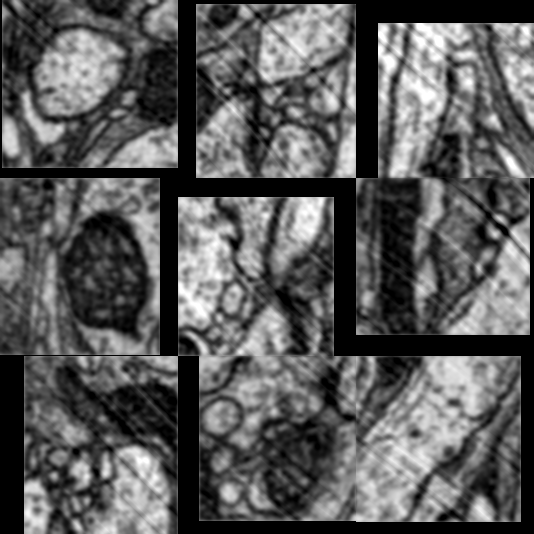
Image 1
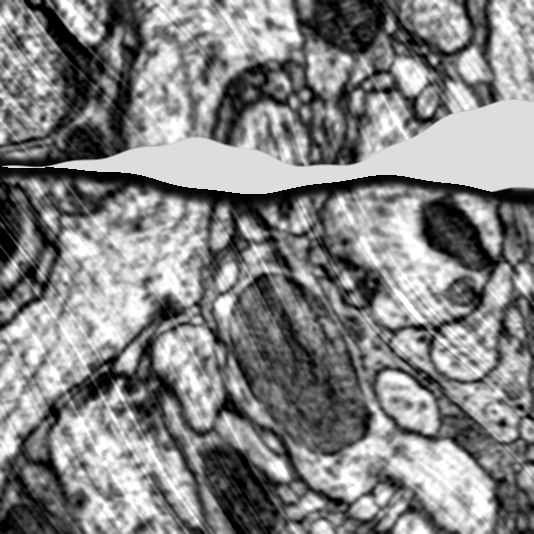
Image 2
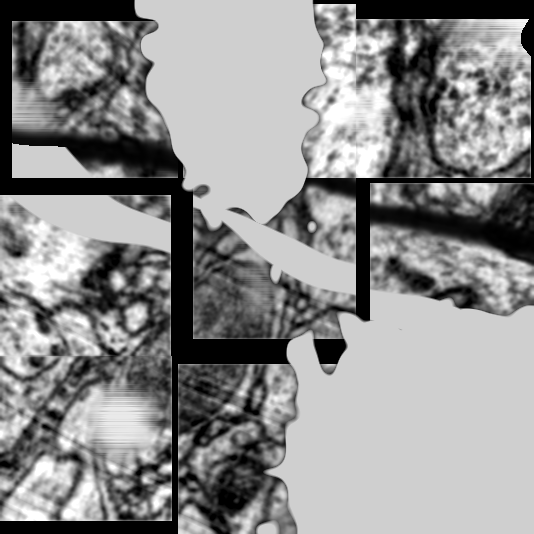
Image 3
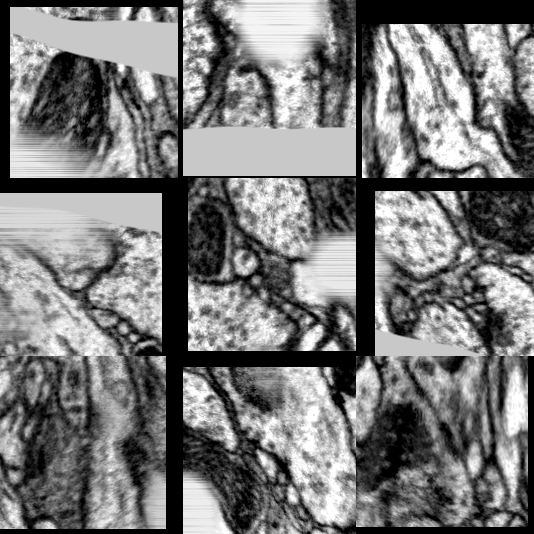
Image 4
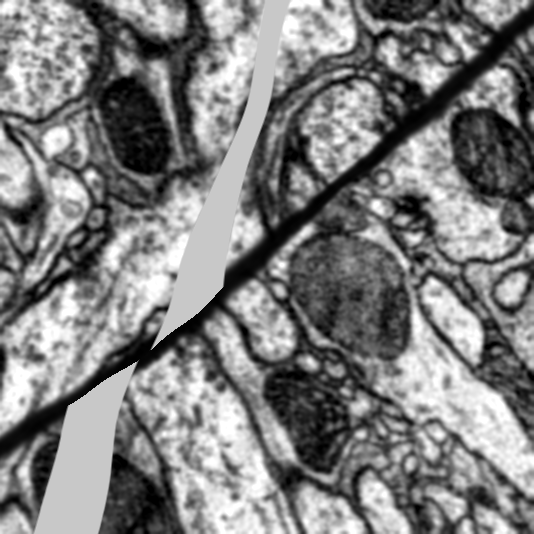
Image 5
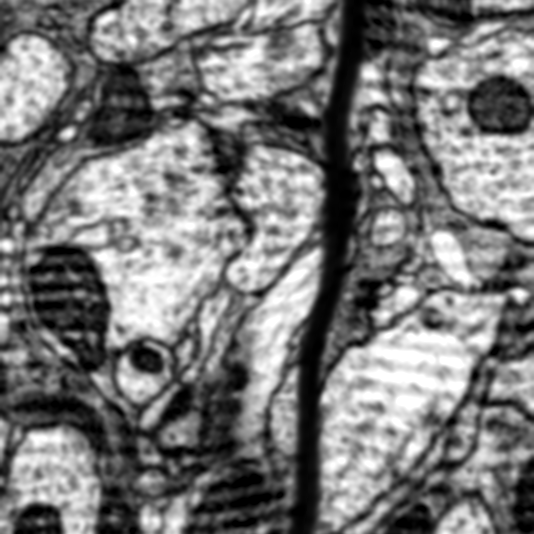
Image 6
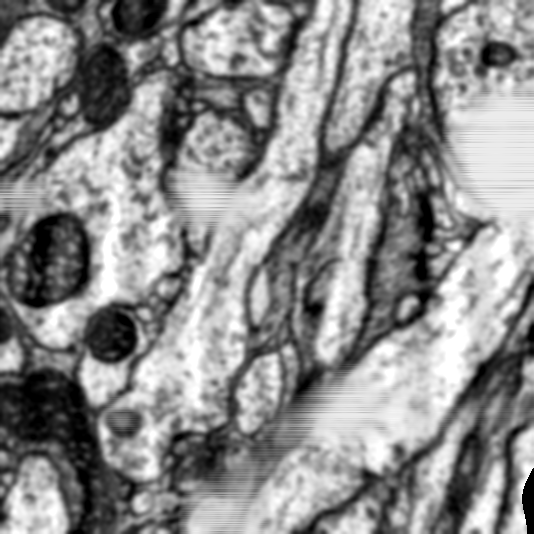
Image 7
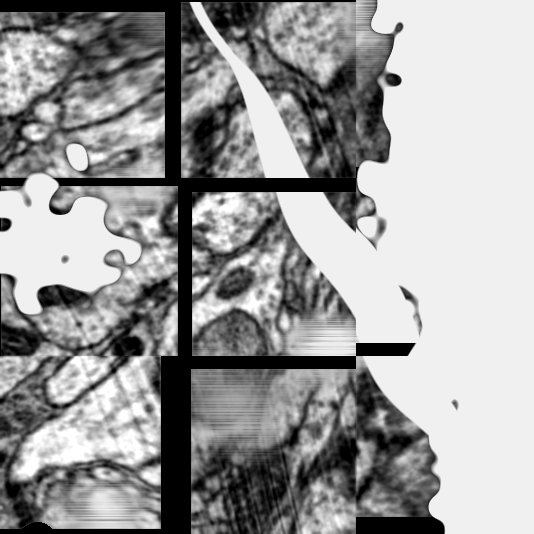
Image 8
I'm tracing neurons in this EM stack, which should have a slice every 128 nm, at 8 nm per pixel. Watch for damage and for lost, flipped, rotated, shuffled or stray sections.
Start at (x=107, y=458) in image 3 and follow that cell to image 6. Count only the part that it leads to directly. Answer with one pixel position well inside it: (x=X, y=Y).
(x=150, y=519)

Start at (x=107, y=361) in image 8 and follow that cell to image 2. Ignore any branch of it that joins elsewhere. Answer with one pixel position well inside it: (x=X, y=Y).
(x=414, y=410)

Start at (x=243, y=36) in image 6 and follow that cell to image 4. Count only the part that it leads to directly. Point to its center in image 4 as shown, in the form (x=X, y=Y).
(x=407, y=227)

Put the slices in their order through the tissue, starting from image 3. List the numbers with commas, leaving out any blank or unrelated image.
3, 2, 5, 8, 4, 7, 1, 6

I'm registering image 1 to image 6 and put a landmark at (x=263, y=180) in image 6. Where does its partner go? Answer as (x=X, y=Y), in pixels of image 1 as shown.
(x=279, y=161)

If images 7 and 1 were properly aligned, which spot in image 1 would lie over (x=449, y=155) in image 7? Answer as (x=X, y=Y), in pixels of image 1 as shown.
(x=531, y=145)

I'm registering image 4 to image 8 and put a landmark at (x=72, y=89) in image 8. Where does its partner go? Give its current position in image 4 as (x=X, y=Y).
(x=223, y=220)

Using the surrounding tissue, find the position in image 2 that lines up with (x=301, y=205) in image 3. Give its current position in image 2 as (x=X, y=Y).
(x=225, y=257)

